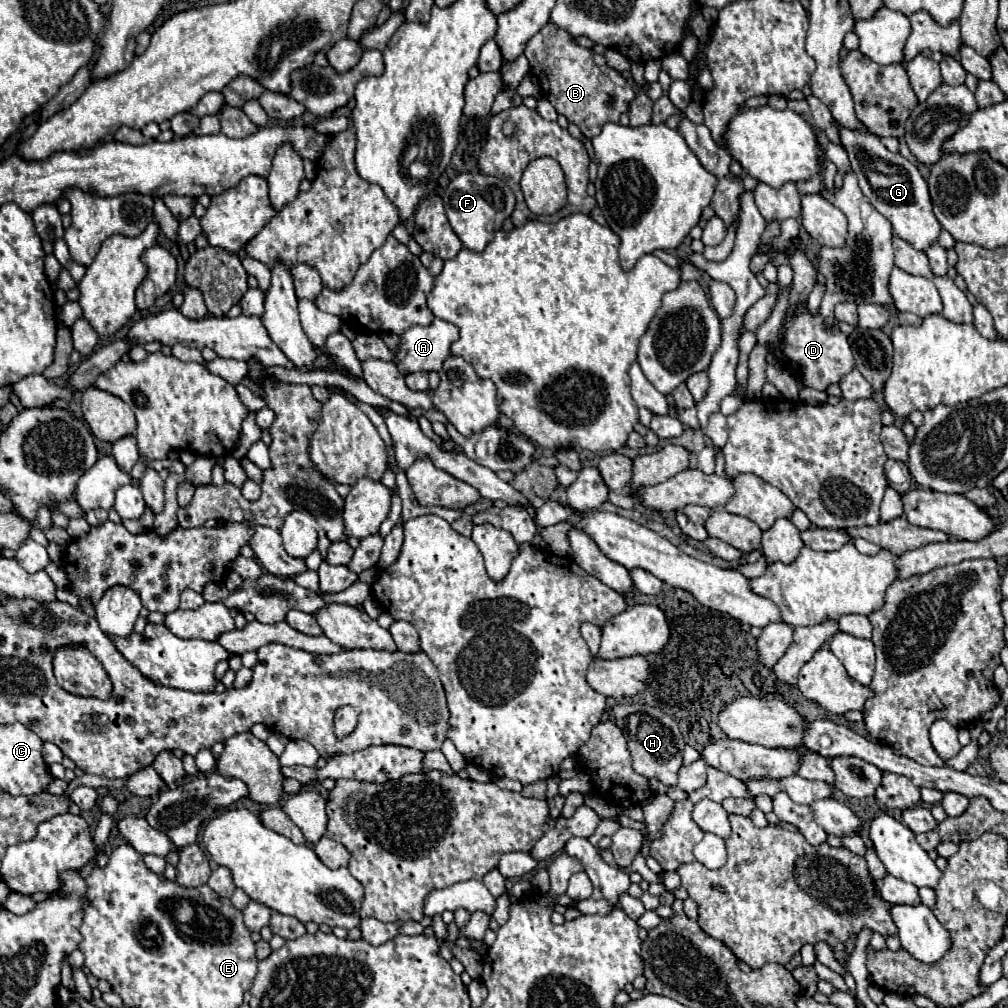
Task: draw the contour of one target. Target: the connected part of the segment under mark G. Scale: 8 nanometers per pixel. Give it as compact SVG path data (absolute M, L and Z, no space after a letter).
M840 126L840 138L848 152L850 164L854 174L858 176L860 188L864 196L870 200L870 204L890 220L894 234L902 240L906 240L916 250L926 250L930 244L938 240L938 234L942 226L938 224L932 202L928 194L928 184L922 178L920 170L902 158L900 154L892 154L884 148L884 144L878 140L878 136L868 132L852 132L844 126Z

